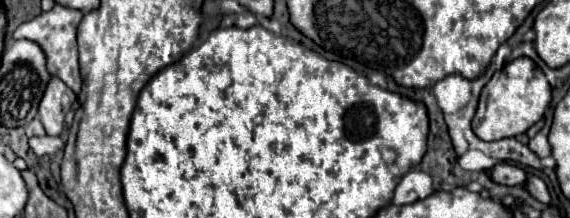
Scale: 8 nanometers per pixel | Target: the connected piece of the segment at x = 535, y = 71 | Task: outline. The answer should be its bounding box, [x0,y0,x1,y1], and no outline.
[472,58,552,140]

